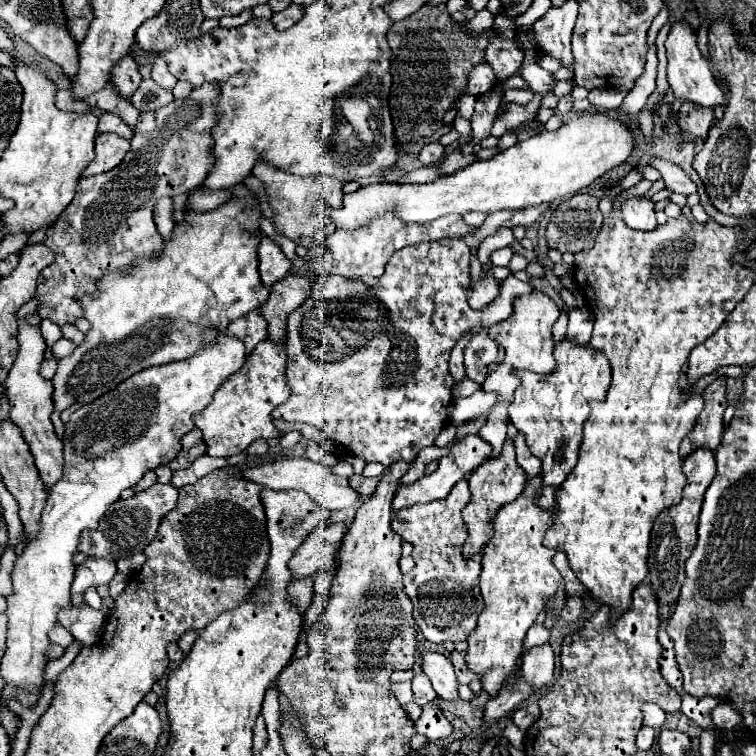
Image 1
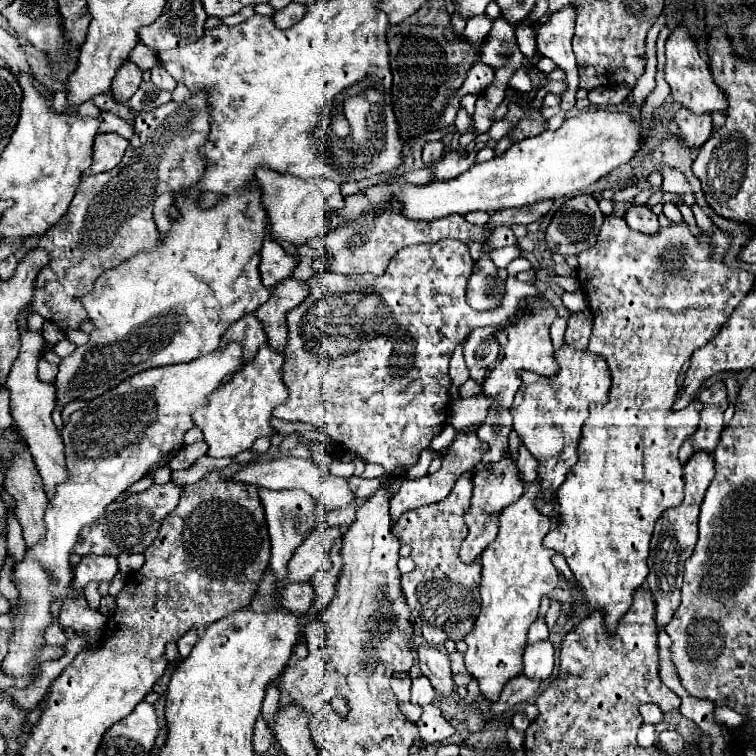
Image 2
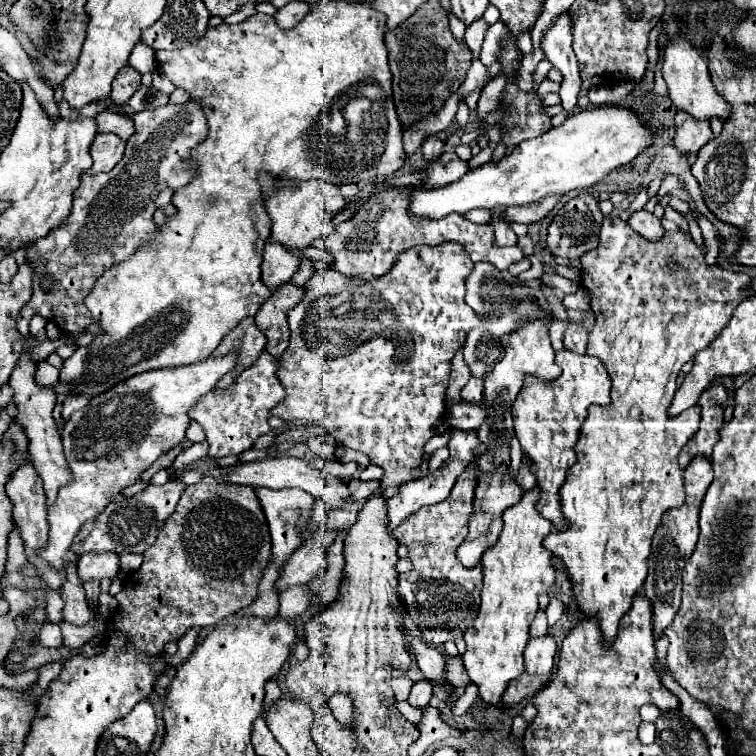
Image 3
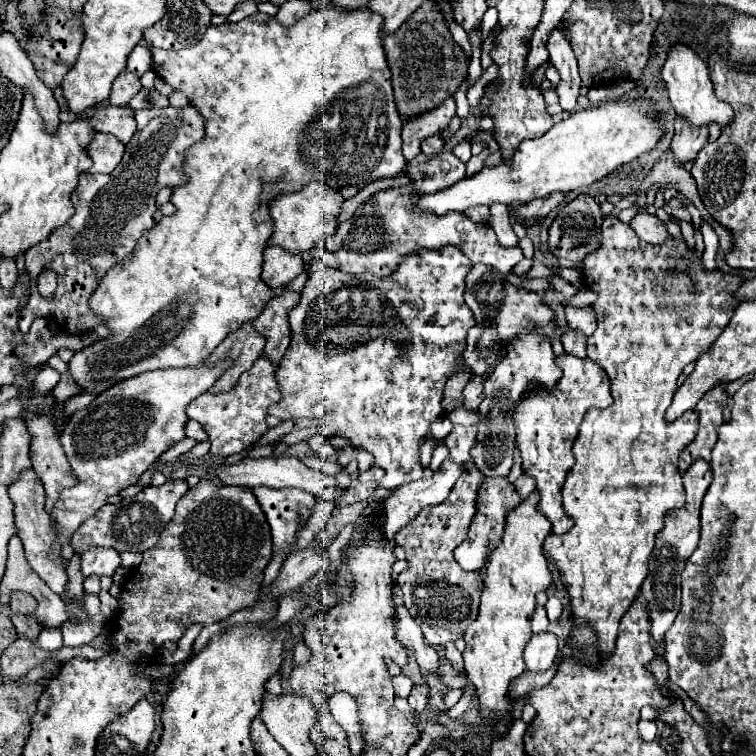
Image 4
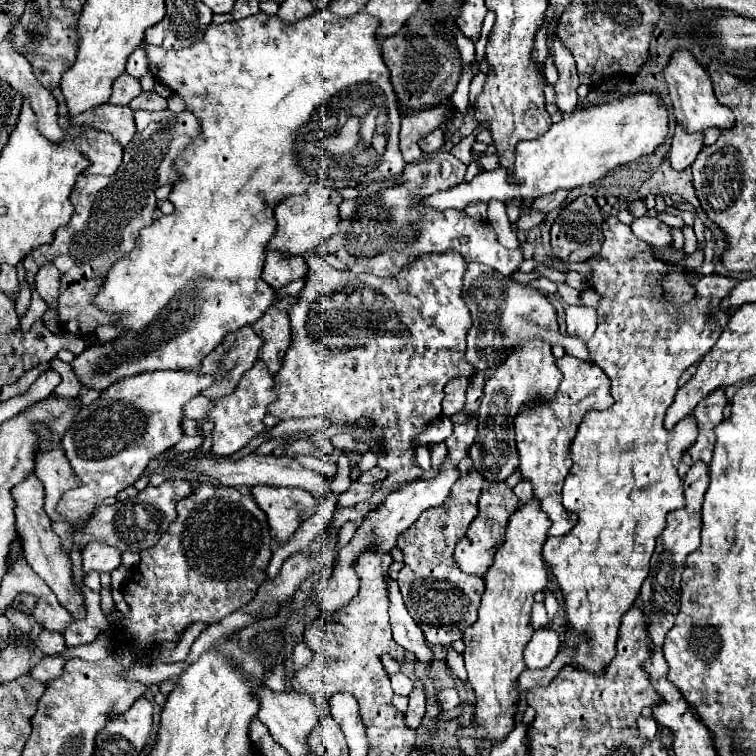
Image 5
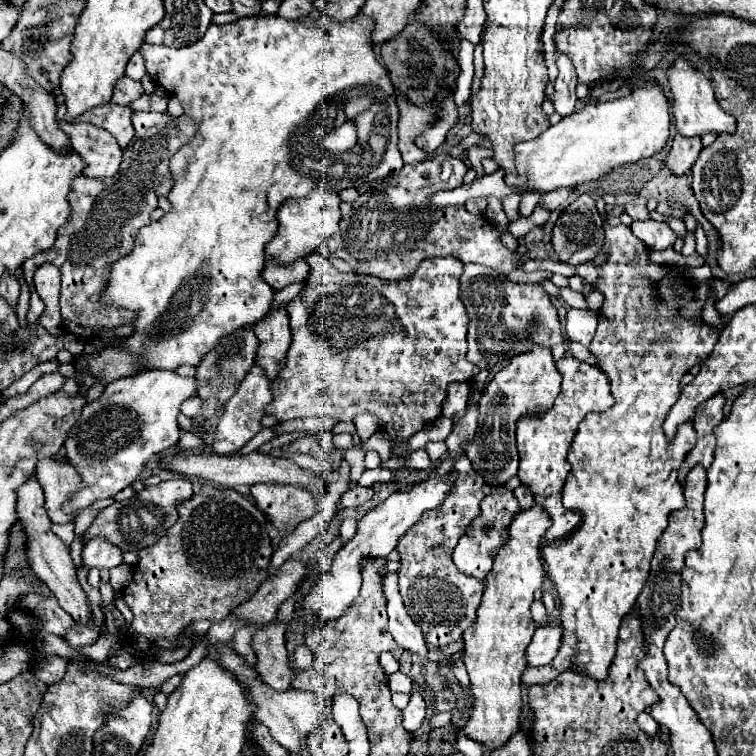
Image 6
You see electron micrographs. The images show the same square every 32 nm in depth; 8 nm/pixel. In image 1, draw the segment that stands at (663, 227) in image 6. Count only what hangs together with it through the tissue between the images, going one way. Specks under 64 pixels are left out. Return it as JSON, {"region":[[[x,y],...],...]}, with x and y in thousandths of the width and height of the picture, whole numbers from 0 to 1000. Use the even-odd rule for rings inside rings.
{"region":[[[836,259],[820,267],[820,283],[828,299],[839,304],[865,304],[868,302],[868,283],[865,283],[865,265]]]}

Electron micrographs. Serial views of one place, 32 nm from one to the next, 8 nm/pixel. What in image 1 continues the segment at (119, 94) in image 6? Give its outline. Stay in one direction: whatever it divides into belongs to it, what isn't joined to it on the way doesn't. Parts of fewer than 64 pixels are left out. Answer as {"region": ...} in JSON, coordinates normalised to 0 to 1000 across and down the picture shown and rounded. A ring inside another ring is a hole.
{"region":[[[172,71],[164,74],[159,85],[153,85],[153,90],[148,90],[148,111],[164,130],[172,130],[185,114],[185,108],[188,108],[188,101]]]}

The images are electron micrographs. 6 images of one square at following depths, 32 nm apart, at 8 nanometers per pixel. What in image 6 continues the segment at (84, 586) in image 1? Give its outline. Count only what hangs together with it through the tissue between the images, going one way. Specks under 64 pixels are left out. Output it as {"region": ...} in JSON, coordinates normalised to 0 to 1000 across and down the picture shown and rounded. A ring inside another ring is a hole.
{"region":[[[124,712],[111,722],[108,741],[111,741],[114,754],[119,754],[119,751],[148,754],[156,746],[161,746],[161,730],[159,730],[159,725],[148,722],[138,712]]]}

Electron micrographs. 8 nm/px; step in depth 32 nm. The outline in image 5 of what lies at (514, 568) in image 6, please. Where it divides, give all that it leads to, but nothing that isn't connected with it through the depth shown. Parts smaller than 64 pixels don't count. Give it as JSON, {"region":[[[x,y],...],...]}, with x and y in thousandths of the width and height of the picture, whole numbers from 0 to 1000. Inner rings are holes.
{"region":[[[709,656],[698,667],[690,667],[675,685],[667,709],[667,720],[656,728],[651,749],[640,759],[643,780],[632,807],[632,820],[614,833],[614,873],[619,886],[619,902],[628,917],[627,954],[602,974],[661,981],[680,963],[683,944],[683,897],[696,886],[690,862],[704,844],[704,799],[706,786],[725,772],[725,749],[717,735],[717,722],[725,709],[728,688],[714,677]]]}

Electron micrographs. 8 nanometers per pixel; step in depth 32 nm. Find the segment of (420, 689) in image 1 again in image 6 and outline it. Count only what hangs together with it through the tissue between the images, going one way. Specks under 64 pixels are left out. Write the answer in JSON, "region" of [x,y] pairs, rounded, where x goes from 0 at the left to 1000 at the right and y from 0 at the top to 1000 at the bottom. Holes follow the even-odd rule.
{"region":[[[548,913],[542,918],[542,931],[537,934],[534,939],[534,963],[537,966],[553,966],[558,960],[558,952],[563,947],[563,931],[561,931],[561,923],[558,923],[558,915],[556,913]]]}

